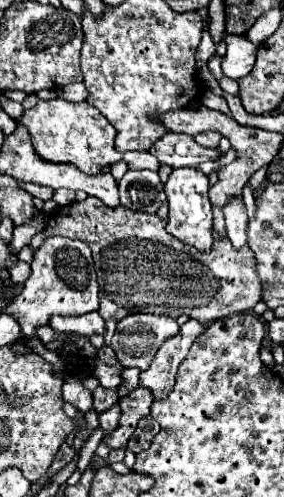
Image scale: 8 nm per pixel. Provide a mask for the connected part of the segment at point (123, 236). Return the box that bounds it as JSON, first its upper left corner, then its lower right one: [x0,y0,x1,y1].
[32,197,260,323]

